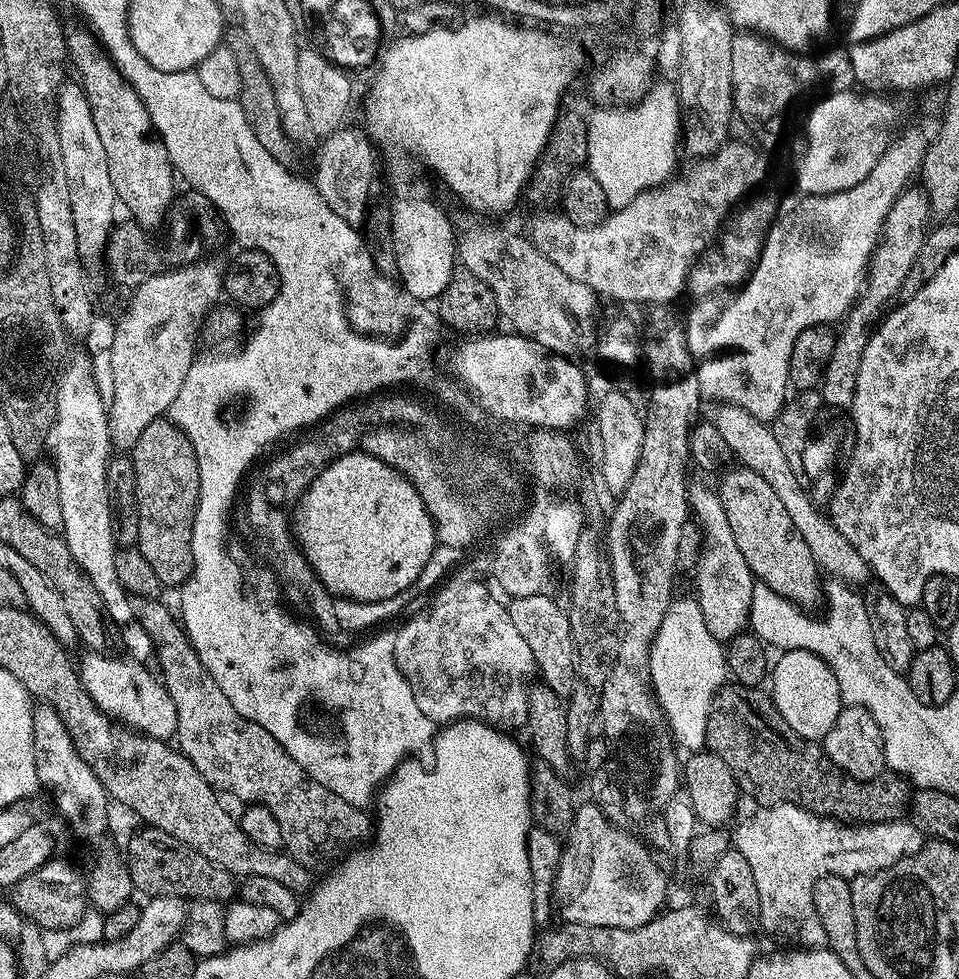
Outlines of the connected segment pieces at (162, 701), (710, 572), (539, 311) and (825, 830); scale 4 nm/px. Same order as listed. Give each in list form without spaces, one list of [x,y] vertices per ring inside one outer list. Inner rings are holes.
[[[88,652],[81,661],[78,662],[78,671],[80,673],[80,680],[83,682],[84,689],[91,694],[92,701],[99,706],[108,716],[112,719],[119,720],[121,723],[128,725],[131,728],[135,728],[136,731],[144,732],[150,737],[156,737],[159,740],[171,741],[175,737],[175,731],[177,726],[177,711],[175,709],[174,700],[170,698],[170,694],[165,690],[163,681],[153,672],[153,674],[148,670],[150,669],[145,663],[140,663],[137,660],[133,660],[128,656],[122,656],[122,658],[116,657],[116,654],[109,653],[93,653]]]
[[[696,484],[687,489],[686,501],[690,509],[699,535],[702,537],[702,547],[695,557],[696,563],[696,593],[694,599],[702,610],[702,618],[706,618],[706,630],[714,634],[721,642],[734,639],[740,632],[749,627],[748,615],[752,605],[752,591],[757,581],[754,579],[746,558],[742,558],[742,550],[738,550],[738,542],[734,542],[734,533],[730,531],[730,521],[726,519],[726,510],[722,510],[722,502],[715,491],[712,492],[704,484]]]
[[[468,214],[458,224],[456,250],[463,271],[474,274],[494,294],[497,313],[513,324],[511,326],[527,340],[538,342],[544,348],[565,358],[579,348],[590,349],[597,343],[596,301],[598,296],[582,282],[568,277],[545,254],[523,235],[511,236],[499,227],[496,236],[480,236],[476,227],[481,221]]]
[[[783,803],[774,805],[772,807],[761,807],[756,810],[749,820],[744,820],[736,828],[736,836],[734,832],[734,848],[735,851],[742,854],[742,858],[746,858],[746,862],[750,862],[750,870],[754,870],[754,883],[758,886],[758,898],[760,899],[760,926],[766,933],[769,932],[776,940],[785,940],[785,945],[795,946],[796,948],[822,948],[827,945],[826,930],[822,930],[822,922],[818,918],[818,914],[813,906],[813,886],[814,882],[820,877],[838,876],[847,880],[851,880],[856,876],[865,876],[870,873],[876,873],[878,870],[888,869],[890,866],[897,864],[898,861],[915,856],[921,851],[926,843],[925,833],[921,830],[919,825],[916,825],[907,820],[897,821],[875,821],[875,822],[860,822],[853,824],[850,822],[842,823],[839,819],[815,814],[805,808],[801,808],[797,803]]]

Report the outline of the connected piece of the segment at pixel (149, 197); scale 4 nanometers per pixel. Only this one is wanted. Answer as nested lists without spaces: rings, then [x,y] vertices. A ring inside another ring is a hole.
[[[79,26],[67,33],[67,59],[72,60],[76,67],[78,83],[83,88],[86,98],[90,102],[90,114],[94,118],[94,127],[98,130],[98,139],[102,142],[102,150],[106,150],[106,166],[110,169],[110,182],[114,182],[117,201],[128,211],[127,215],[135,220],[141,228],[155,230],[165,223],[168,209],[172,207],[174,197],[177,195],[177,177],[166,146],[152,126],[152,119],[138,94],[124,81],[124,75],[116,68],[116,63],[109,58],[107,52],[100,46],[100,41],[87,27]]]

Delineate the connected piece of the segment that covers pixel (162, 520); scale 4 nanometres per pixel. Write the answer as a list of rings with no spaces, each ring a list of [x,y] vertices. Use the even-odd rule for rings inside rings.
[[[171,419],[150,422],[130,450],[136,479],[136,513],[138,538],[135,547],[150,562],[150,570],[161,585],[182,586],[192,576],[194,555],[191,554],[192,527],[199,504],[198,457],[190,438]]]

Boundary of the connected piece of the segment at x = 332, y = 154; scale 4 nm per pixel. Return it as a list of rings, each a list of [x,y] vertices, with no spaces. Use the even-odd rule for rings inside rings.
[[[341,126],[319,141],[314,183],[323,202],[334,210],[334,214],[338,214],[338,218],[342,218],[342,222],[360,226],[365,223],[370,211],[368,199],[372,196],[372,183],[376,180],[378,154],[362,132],[360,134],[348,127]]]

